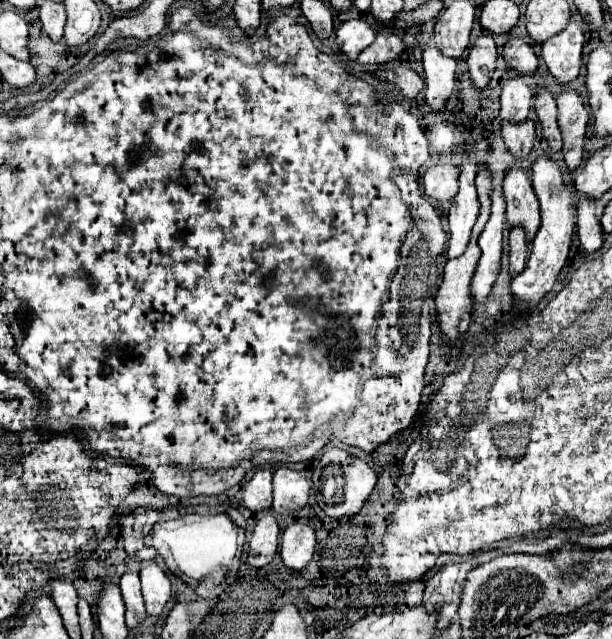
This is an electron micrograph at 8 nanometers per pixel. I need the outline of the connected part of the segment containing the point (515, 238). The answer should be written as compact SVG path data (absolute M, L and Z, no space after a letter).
M513 228L509 232L509 274L517 276L523 272L529 258L529 244L523 228Z

